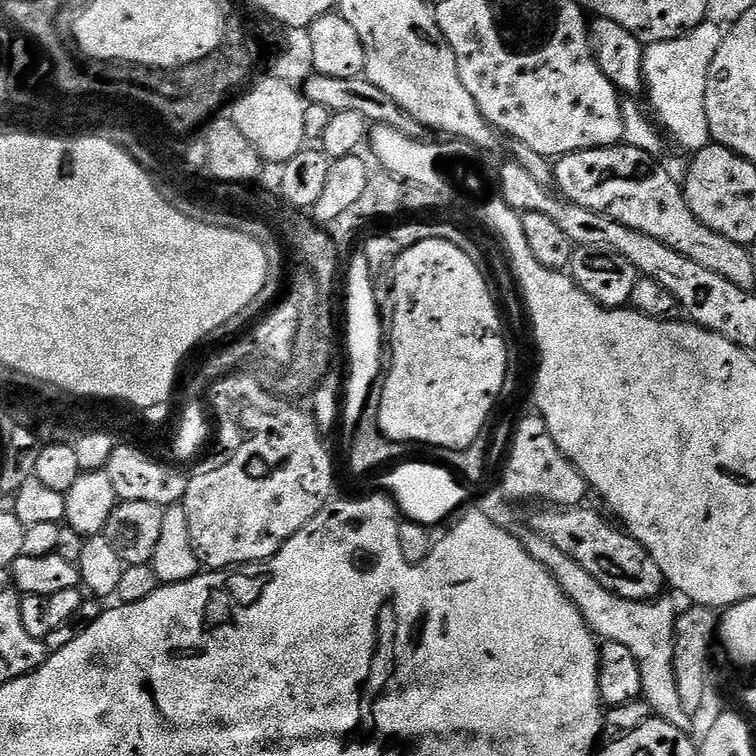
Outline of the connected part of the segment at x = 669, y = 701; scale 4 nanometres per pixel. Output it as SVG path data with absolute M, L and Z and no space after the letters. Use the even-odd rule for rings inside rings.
M527 523L511 525L510 531L518 538L526 554L534 558L534 562L546 566L546 570L556 579L558 586L562 586L570 602L574 602L574 606L580 611L593 634L601 641L613 640L622 643L631 654L634 654L641 672L642 698L649 709L659 719L678 726L678 730L691 733L694 720L693 717L682 714L678 686L675 685L675 624L678 612L677 609L672 609L671 602L664 600L665 598L653 601L622 598L606 590L606 586L602 586L602 582L594 578L594 574L586 574L586 570L582 570L582 566L578 566L574 558L570 558L563 550L558 550L554 542L542 538L542 534L528 527Z

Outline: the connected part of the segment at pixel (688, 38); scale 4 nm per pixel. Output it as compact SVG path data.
M705 20L696 28L676 39L647 45L644 51L643 72L646 96L671 136L689 152L697 152L711 143L706 117L706 82L710 62L721 45L723 27Z

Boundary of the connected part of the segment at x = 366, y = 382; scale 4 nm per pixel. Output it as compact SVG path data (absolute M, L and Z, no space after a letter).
M358 252L350 264L346 292L346 348L350 362L350 376L342 406L342 420L355 420L358 425L361 423L371 386L381 377L381 358L384 355L379 299L374 287L376 286L369 274L367 258L362 252Z

